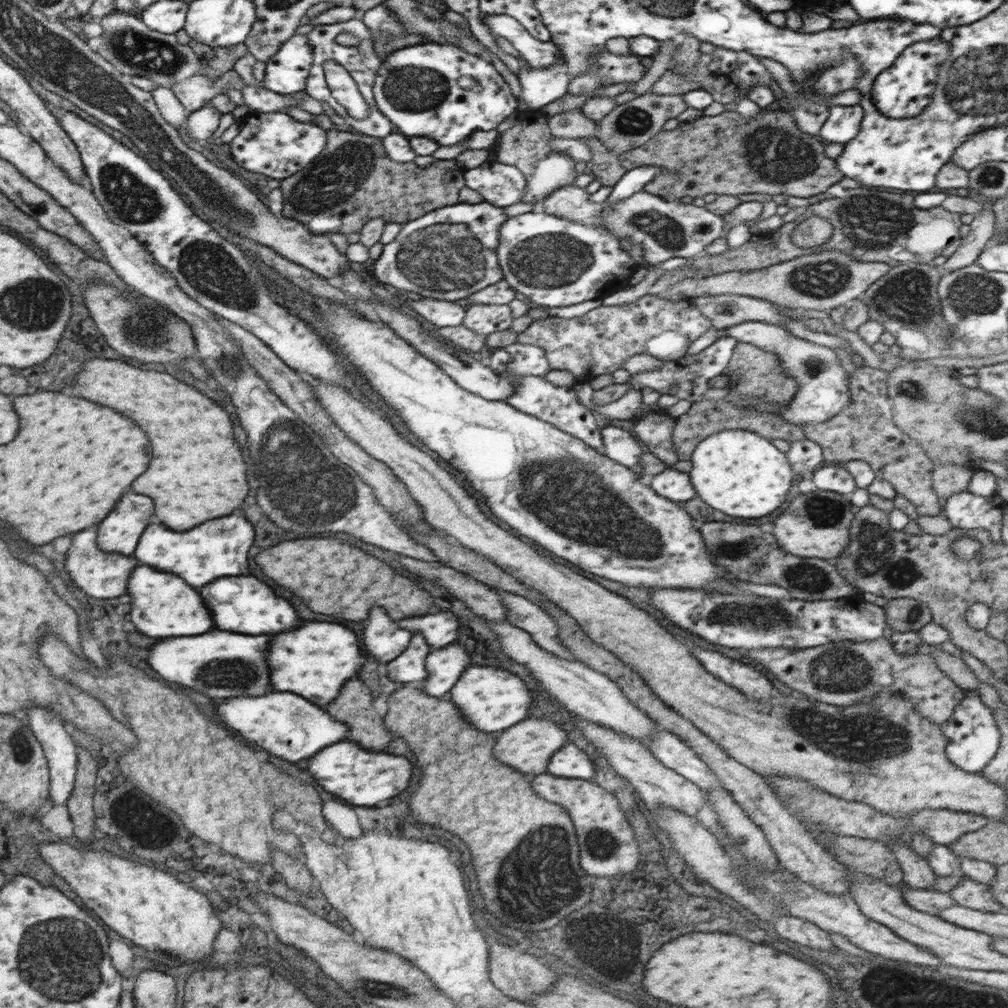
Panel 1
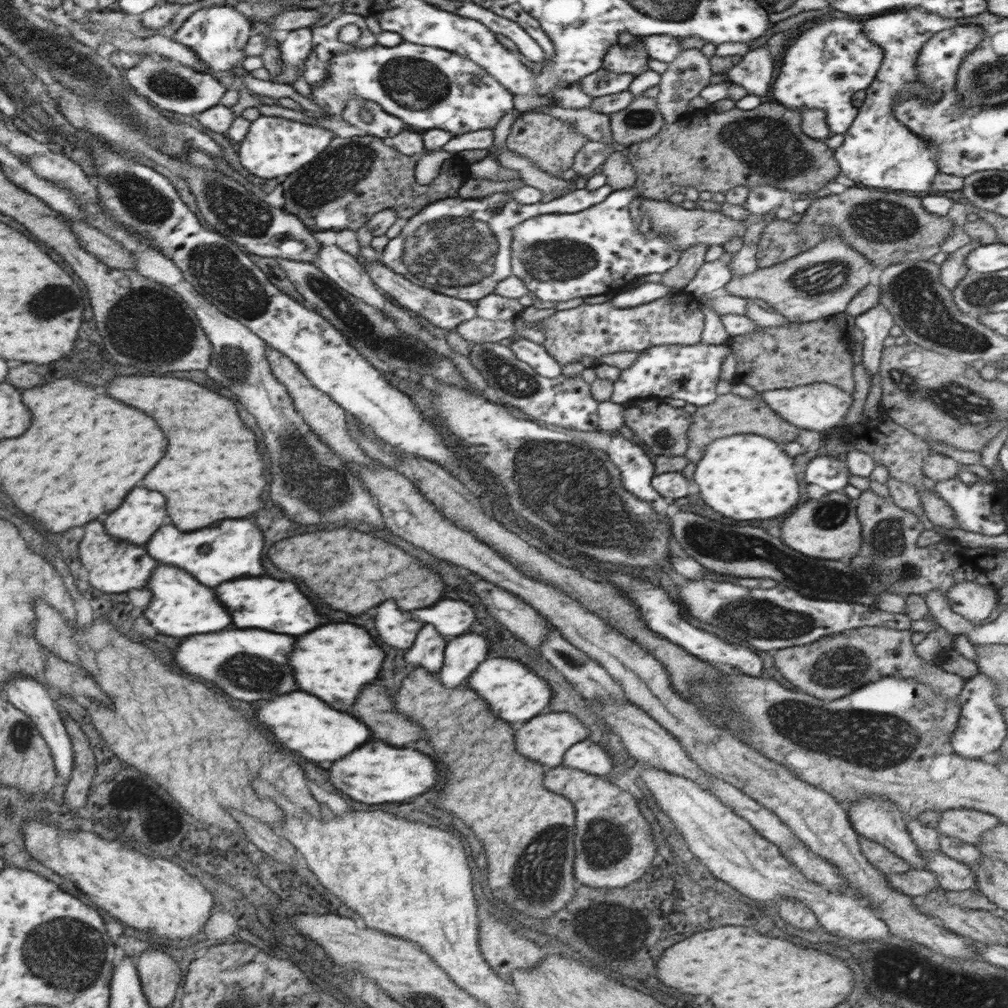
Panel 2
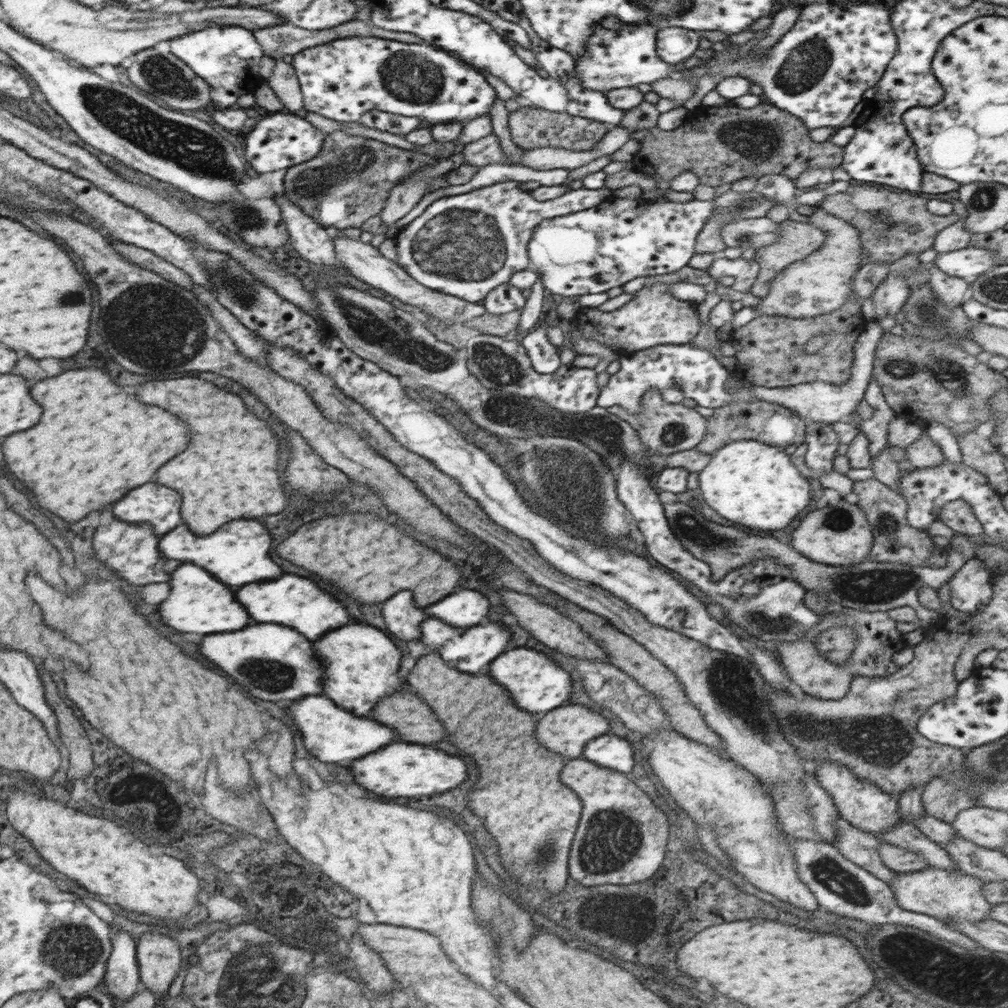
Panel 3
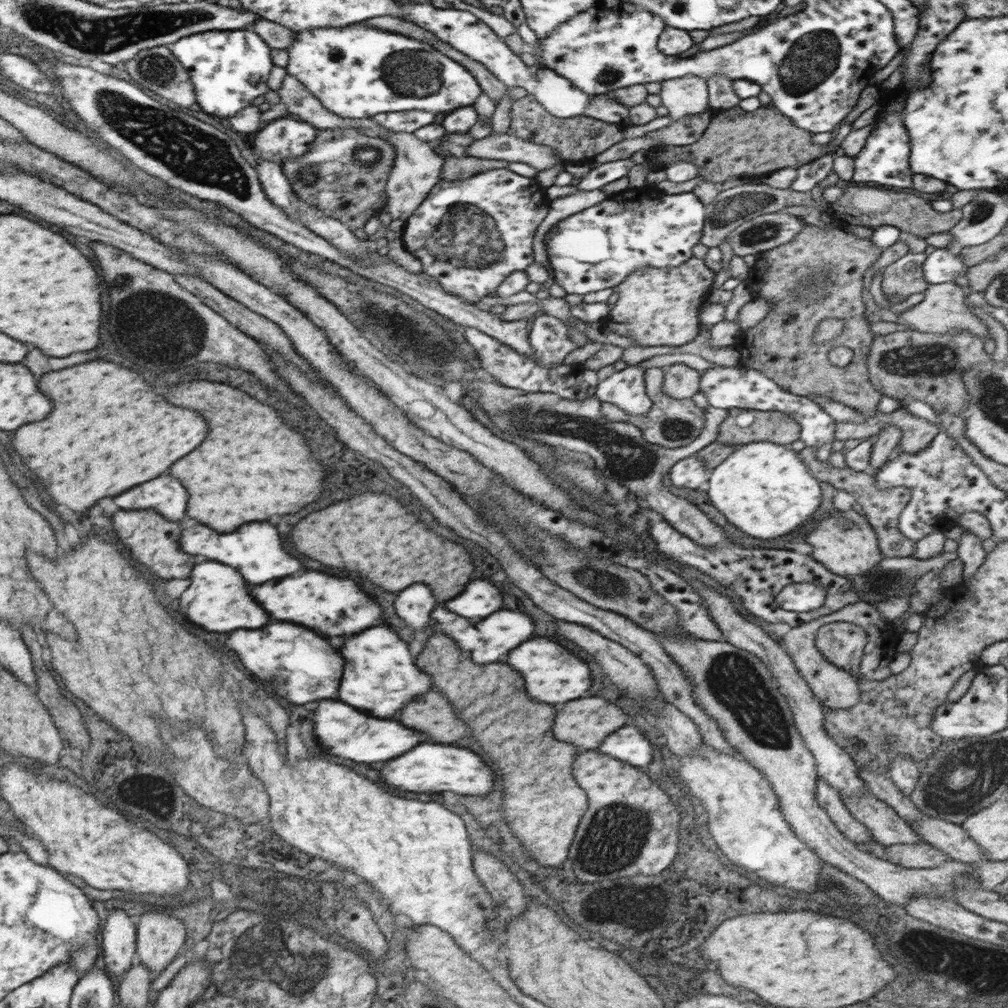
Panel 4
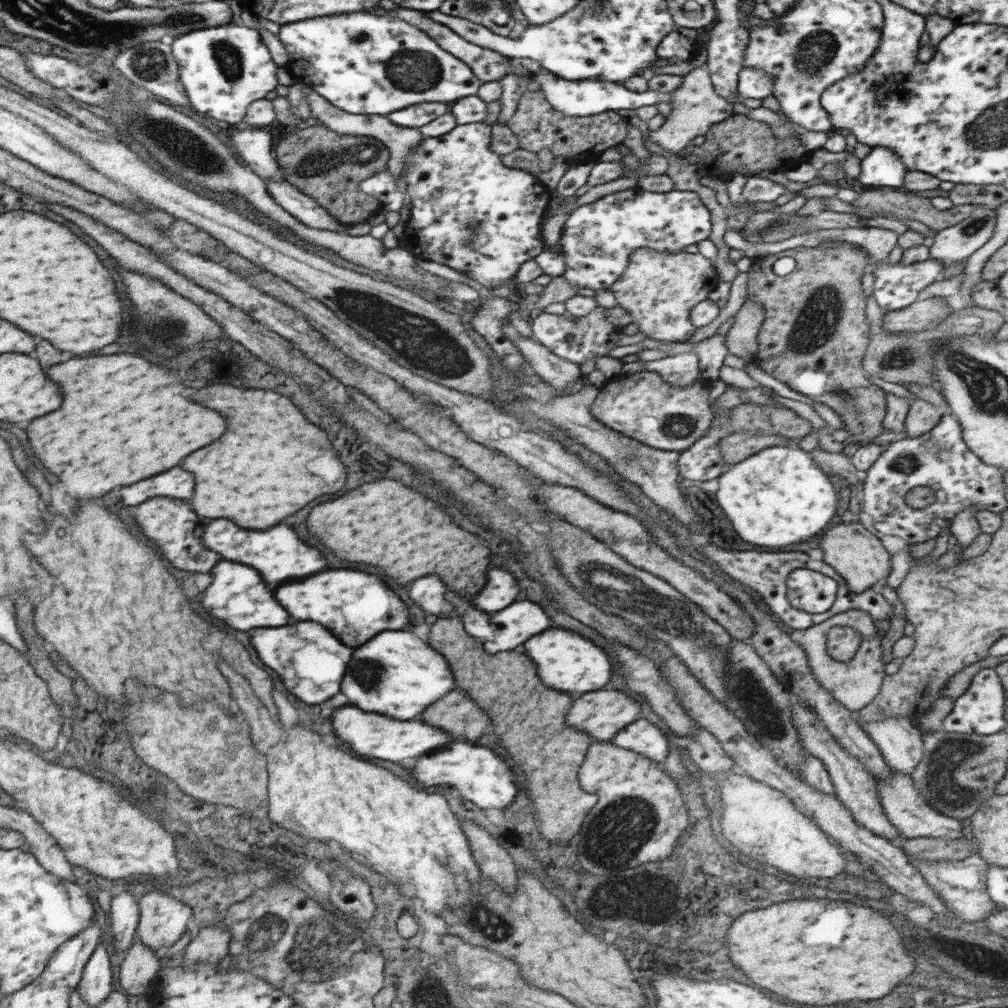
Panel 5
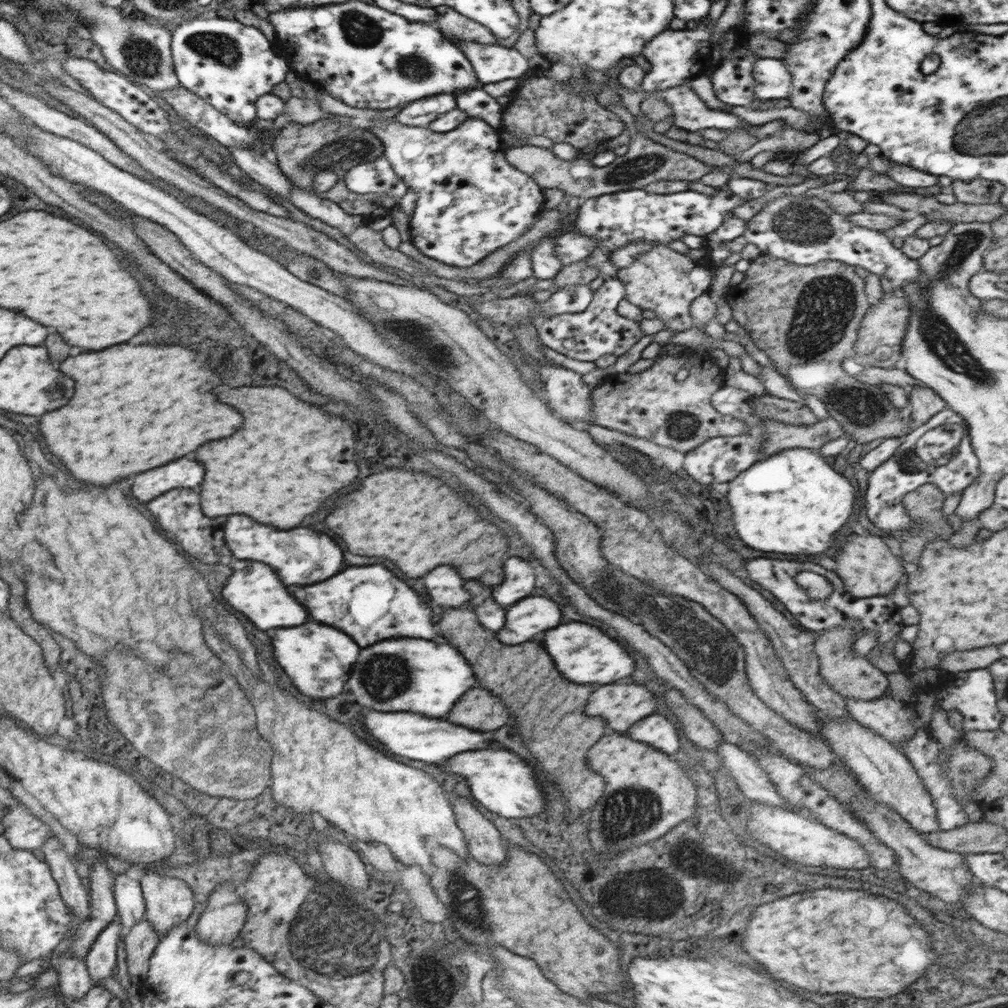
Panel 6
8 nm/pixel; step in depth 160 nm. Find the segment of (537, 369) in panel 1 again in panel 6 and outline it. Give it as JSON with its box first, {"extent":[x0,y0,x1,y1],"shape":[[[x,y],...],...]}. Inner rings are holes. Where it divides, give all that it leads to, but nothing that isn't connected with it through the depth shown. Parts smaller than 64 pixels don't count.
{"extent":[536,281,644,362],"shape":[[[608,281],[594,292],[586,310],[544,317],[536,322],[539,340],[557,353],[582,362],[595,362],[606,355],[620,357],[626,354],[644,334],[640,331],[638,322],[616,312],[622,298],[625,298],[624,288],[617,286],[614,281]]]}

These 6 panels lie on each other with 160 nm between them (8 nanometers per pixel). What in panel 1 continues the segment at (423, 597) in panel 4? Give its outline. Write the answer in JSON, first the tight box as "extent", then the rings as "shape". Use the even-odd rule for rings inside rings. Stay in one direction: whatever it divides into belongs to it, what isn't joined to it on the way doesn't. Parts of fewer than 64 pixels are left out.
{"extent":[364,608,413,662],"shape":[[[374,608],[364,628],[364,650],[380,662],[391,662],[407,646],[413,632],[400,628],[382,608]]]}

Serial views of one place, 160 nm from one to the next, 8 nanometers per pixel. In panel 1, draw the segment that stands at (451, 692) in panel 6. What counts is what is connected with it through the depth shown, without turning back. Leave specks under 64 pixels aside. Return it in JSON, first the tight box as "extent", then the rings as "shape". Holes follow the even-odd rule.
{"extent":[266,622,366,704],"shape":[[[308,622],[296,630],[280,632],[272,636],[266,662],[270,666],[272,688],[278,692],[294,692],[302,698],[328,704],[338,696],[342,684],[354,678],[360,666],[366,662],[366,654],[358,646],[358,638],[352,630],[330,622]]]}

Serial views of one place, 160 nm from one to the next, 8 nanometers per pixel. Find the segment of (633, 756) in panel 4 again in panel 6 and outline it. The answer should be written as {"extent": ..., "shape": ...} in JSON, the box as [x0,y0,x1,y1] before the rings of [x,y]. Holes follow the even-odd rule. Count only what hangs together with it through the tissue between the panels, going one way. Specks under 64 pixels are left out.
{"extent":[626,714,680,756],"shape":[[[652,714],[642,721],[636,722],[626,732],[626,735],[670,756],[675,756],[680,746],[676,726],[660,714],[654,714],[654,716]]]}

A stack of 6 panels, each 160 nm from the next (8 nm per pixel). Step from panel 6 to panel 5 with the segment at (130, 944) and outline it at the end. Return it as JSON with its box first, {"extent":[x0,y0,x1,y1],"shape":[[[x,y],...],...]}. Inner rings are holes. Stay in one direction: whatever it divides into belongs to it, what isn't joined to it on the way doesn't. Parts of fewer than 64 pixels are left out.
{"extent":[120,939,160,995],"shape":[[[139,939],[133,941],[120,964],[120,986],[126,994],[139,995],[147,991],[160,969],[160,959]]]}

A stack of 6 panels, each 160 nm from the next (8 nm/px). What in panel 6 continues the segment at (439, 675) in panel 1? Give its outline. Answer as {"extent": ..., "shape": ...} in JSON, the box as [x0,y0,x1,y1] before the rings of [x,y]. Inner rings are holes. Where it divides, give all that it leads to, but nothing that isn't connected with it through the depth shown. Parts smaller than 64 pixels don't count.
{"extent":[497,595,562,645],"shape":[[[543,595],[528,596],[520,599],[513,605],[507,607],[504,626],[497,631],[497,638],[502,644],[519,645],[520,643],[531,641],[546,630],[556,628],[562,623],[562,612],[558,604],[551,598]]]}

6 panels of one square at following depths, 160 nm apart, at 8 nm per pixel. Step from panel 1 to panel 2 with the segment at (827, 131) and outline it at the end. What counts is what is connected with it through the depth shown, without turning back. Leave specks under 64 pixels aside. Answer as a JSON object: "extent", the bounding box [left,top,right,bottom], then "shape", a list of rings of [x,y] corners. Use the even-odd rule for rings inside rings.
{"extent":[772,13,883,135],"shape":[[[838,13],[833,14],[830,19],[817,20],[813,26],[804,27],[794,39],[785,51],[786,54],[782,54],[776,63],[776,74],[772,82],[774,100],[796,110],[804,107],[823,110],[830,132],[833,135],[845,134],[860,114],[860,109],[852,105],[852,95],[858,90],[866,90],[871,85],[883,59],[883,48],[867,37],[863,32],[863,24],[858,20]]]}

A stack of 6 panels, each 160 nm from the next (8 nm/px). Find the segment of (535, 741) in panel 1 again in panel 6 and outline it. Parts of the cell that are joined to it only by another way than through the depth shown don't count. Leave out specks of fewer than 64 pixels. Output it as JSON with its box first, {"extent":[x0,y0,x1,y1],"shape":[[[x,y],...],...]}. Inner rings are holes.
{"extent":[584,682,657,733],"shape":[[[616,682],[597,686],[584,713],[604,719],[607,732],[626,733],[636,722],[656,712],[657,706],[656,696],[645,686]]]}

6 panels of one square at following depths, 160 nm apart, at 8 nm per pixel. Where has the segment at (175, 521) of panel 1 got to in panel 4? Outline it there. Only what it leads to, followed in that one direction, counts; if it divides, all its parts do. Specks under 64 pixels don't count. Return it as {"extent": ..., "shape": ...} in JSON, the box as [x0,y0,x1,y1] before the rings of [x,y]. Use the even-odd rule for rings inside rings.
{"extent":[164,380,326,534],"shape":[[[192,380],[182,382],[164,394],[164,398],[172,398],[176,406],[196,410],[208,422],[208,438],[200,448],[188,454],[184,462],[176,462],[170,474],[176,474],[176,478],[184,480],[184,486],[192,490],[188,516],[220,534],[232,532],[244,522],[262,522],[274,514],[298,512],[302,506],[318,498],[326,476],[318,460],[306,458],[308,450],[304,450],[304,440],[278,418],[274,408],[248,394],[244,396],[242,390],[224,386],[228,384]],[[290,448],[296,458],[286,458]],[[248,462],[252,466],[248,466]]]}

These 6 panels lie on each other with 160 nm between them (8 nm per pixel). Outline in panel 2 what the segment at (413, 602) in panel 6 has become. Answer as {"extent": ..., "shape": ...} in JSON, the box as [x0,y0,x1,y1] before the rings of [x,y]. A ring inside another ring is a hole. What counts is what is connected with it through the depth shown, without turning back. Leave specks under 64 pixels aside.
{"extent":[216,578,324,636],"shape":[[[242,578],[216,586],[216,596],[232,614],[232,624],[238,628],[276,630],[278,634],[300,636],[324,624],[324,616],[316,614],[310,600],[298,590],[294,582],[280,582],[274,578]]]}

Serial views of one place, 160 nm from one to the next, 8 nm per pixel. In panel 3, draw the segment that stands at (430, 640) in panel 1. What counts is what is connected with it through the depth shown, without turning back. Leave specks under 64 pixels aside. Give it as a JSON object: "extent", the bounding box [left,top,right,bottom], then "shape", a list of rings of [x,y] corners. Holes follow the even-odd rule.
{"extent":[424,588,490,627],"shape":[[[468,588],[459,589],[442,598],[440,602],[428,606],[424,612],[443,620],[450,626],[467,627],[480,625],[490,612],[490,601],[481,592]]]}

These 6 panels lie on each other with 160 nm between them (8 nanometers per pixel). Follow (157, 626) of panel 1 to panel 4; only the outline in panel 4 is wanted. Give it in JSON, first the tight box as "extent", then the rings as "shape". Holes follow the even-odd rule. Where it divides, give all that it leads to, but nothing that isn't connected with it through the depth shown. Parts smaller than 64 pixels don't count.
{"extent":[180,562,270,632],"shape":[[[202,562],[196,564],[196,574],[192,574],[192,584],[186,594],[180,596],[180,614],[184,614],[184,604],[186,616],[190,622],[202,626],[208,632],[232,632],[240,628],[262,628],[270,622],[270,616],[252,600],[248,586],[244,584],[242,576],[220,562]],[[192,592],[192,594],[190,594]],[[190,594],[190,598],[188,598]]]}

